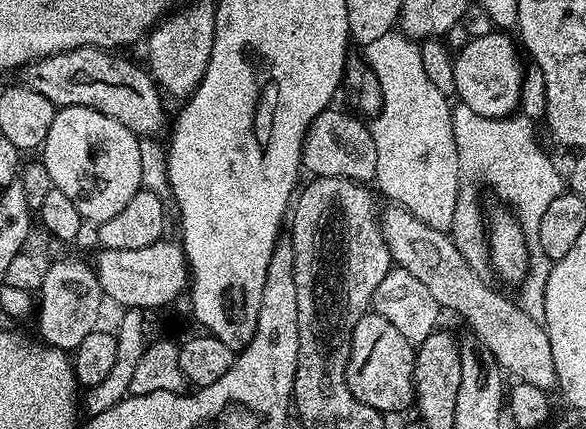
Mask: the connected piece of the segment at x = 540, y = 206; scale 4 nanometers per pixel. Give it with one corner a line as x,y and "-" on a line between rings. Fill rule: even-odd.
458,102
452,109
452,127
459,152
460,186
448,234
471,270
484,278
492,269
488,256
486,218
480,208
475,186
484,184
494,188
495,194
504,201
501,203
512,210
519,220
524,234
534,238
547,206
565,191
566,184
563,173
560,174
540,148
534,124
523,112
504,118
484,117
478,116
468,105

